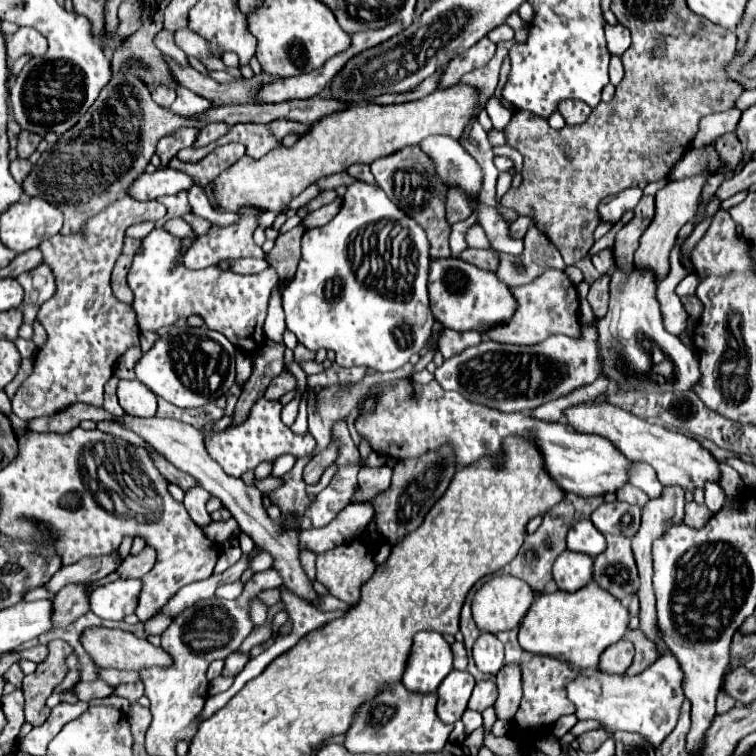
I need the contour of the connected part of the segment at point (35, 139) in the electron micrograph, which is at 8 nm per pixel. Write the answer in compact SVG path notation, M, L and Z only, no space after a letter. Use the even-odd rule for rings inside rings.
M21 131L21 133L19 133L19 141L17 141L17 155L19 155L21 159L31 157L31 155L35 153L35 149L37 149L39 143L41 143L41 137L39 137L39 135Z

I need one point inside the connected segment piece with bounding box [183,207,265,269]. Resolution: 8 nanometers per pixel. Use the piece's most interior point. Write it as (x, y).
(221, 243)

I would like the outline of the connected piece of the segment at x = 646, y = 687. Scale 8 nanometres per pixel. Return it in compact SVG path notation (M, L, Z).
M673 653L661 655L645 673L637 677L605 675L595 671L593 677L579 671L579 677L567 685L569 699L577 705L577 719L599 719L607 733L611 731L633 731L641 733L651 745L659 745L677 725L679 709L685 701L683 693L683 671Z

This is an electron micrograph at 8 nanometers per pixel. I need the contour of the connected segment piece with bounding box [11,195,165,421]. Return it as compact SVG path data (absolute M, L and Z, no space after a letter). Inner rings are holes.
M121 197L99 215L85 221L85 225L71 235L53 235L45 239L39 249L43 263L47 263L57 279L55 295L41 305L37 319L47 331L47 343L35 357L35 369L11 399L13 413L25 421L43 417L49 407L67 409L73 403L103 405L103 385L113 375L115 361L127 347L139 343L137 317L133 307L121 303L111 291L111 269L115 257L121 253L125 229L141 221L157 221L165 217L165 207L159 201L133 201Z

